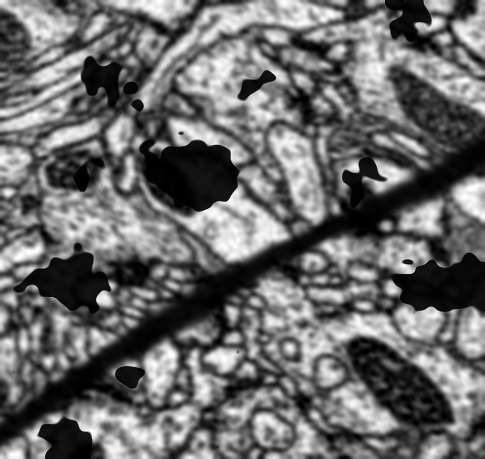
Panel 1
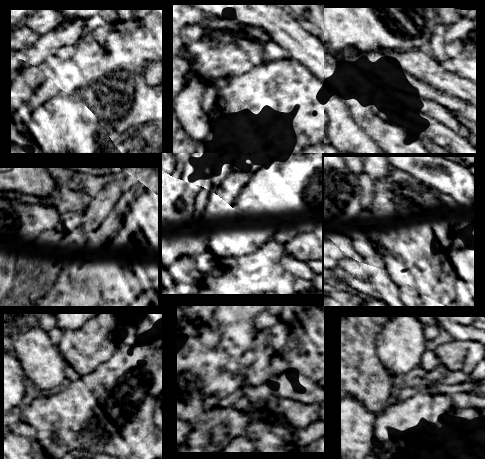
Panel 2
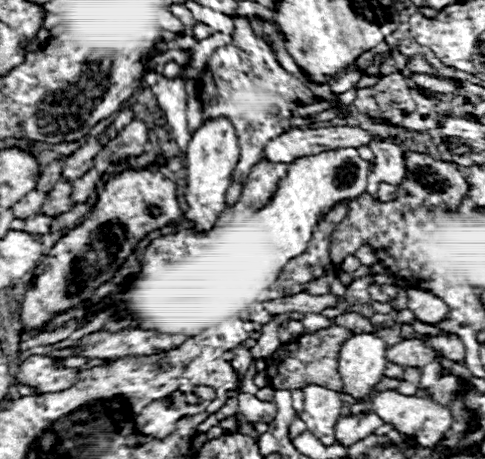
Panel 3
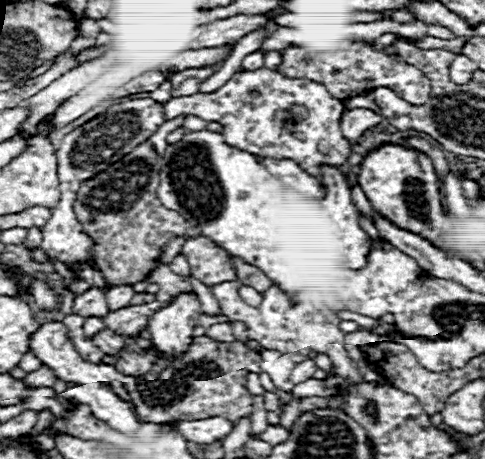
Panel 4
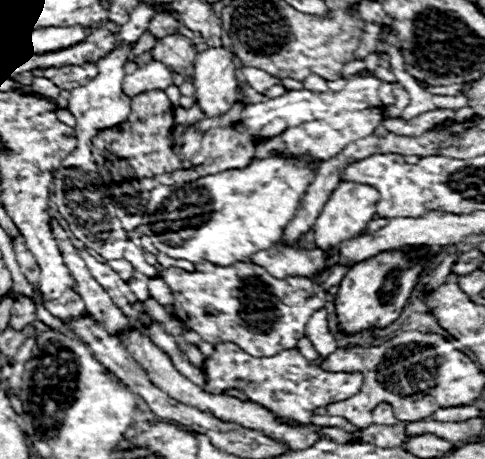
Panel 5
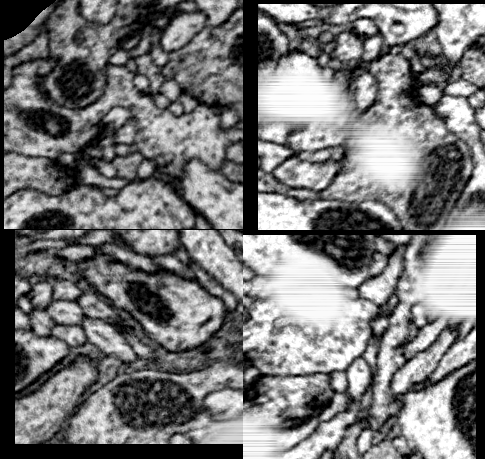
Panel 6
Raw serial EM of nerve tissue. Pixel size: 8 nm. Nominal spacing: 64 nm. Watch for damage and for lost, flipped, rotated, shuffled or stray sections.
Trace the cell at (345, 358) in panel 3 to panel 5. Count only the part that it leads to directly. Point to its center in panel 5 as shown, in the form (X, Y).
(214, 74)

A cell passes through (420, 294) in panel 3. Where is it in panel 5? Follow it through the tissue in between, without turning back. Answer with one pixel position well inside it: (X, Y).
(154, 75)

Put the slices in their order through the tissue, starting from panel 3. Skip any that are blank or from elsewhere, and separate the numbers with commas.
3, 1, 2, 6, 4, 5

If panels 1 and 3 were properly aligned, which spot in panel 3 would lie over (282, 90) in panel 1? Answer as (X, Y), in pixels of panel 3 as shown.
(215, 79)

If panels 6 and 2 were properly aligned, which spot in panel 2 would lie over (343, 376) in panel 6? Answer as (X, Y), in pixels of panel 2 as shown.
(291, 57)

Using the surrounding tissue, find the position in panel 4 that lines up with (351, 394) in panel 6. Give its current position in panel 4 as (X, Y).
(274, 45)

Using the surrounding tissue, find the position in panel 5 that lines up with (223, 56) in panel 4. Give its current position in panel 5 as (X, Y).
(162, 329)

